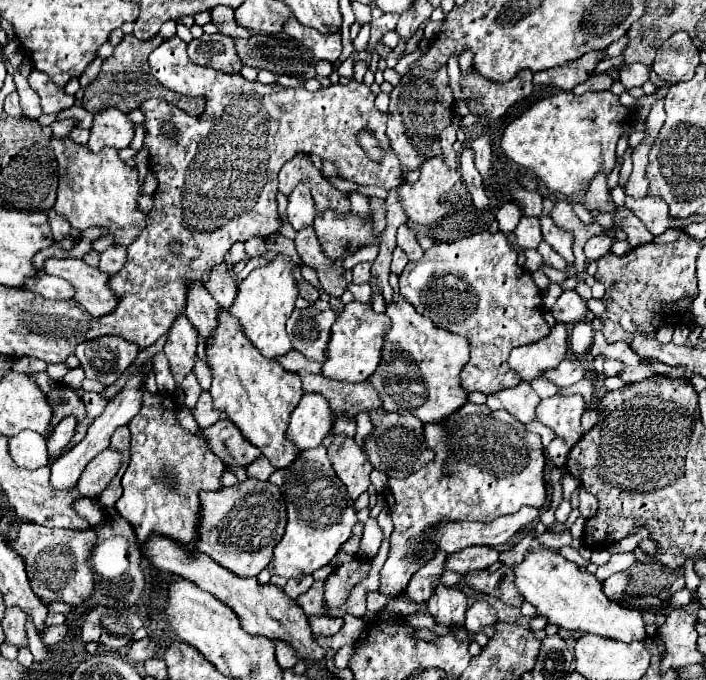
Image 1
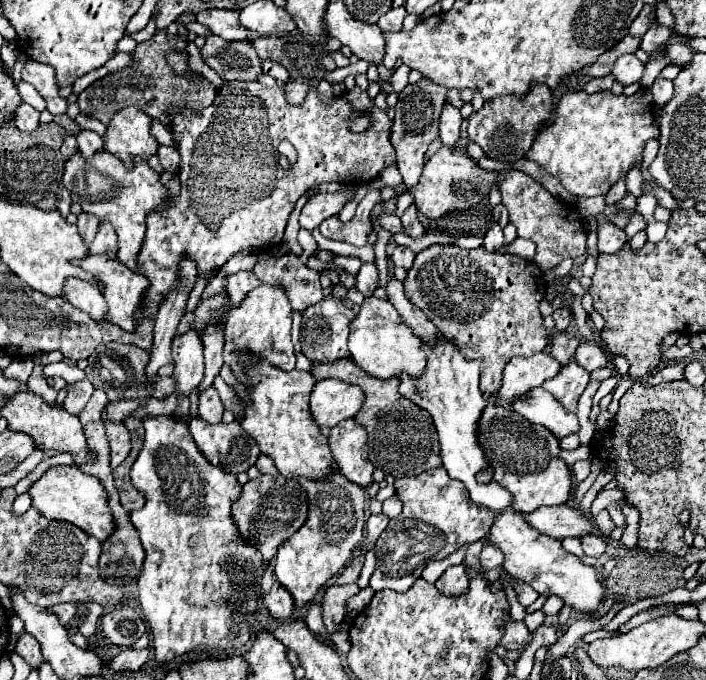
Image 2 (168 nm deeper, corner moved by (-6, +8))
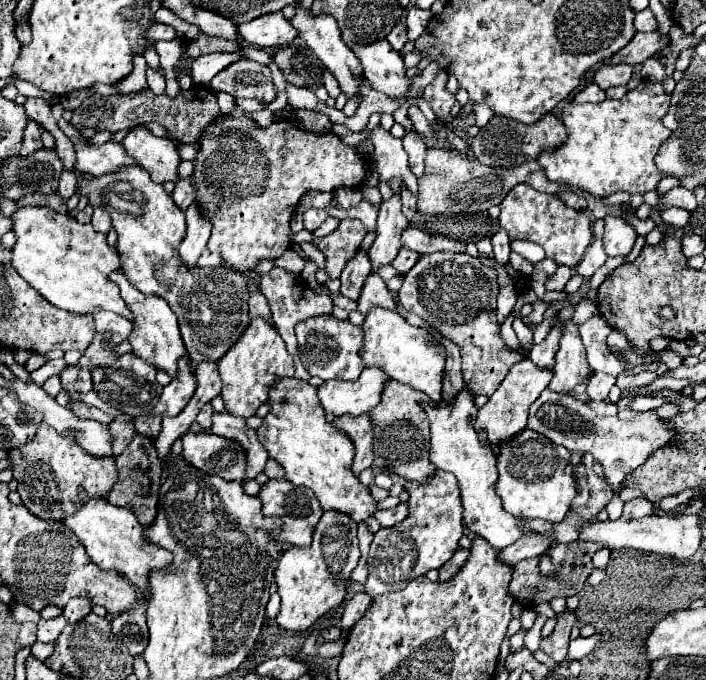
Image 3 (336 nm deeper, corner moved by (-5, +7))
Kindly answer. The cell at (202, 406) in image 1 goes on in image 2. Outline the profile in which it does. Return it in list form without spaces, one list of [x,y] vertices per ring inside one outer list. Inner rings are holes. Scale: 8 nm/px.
[[[211,386],[209,392],[203,392],[203,396],[199,398],[199,416],[209,422],[209,424],[219,424],[221,422],[221,414],[223,414],[223,404],[221,398],[217,394],[217,390]]]

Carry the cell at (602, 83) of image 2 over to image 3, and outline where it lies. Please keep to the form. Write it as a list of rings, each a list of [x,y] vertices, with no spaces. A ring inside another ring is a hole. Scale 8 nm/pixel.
[[[596,83],[588,85],[586,89],[582,89],[582,91],[574,97],[574,101],[578,101],[578,103],[600,103],[600,101],[604,101],[604,99],[606,99],[606,93],[600,91]]]

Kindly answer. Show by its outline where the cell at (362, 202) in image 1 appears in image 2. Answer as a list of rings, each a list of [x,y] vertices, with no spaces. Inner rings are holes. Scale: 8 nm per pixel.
[[[381,214],[379,216],[379,224],[381,224],[381,228],[389,230],[391,234],[403,232],[403,224],[401,224],[401,220],[395,214]]]

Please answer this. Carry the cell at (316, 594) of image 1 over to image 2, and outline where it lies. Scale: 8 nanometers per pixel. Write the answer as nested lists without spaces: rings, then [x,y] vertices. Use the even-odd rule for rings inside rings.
[[[357,584],[327,588],[323,596],[323,622],[329,634],[333,634],[341,624],[341,620],[345,618],[345,600],[355,596],[357,592],[359,592]]]

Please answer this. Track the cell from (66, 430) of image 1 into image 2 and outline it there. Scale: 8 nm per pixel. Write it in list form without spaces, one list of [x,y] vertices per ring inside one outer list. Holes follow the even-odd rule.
[[[83,378],[83,380],[75,382],[75,384],[67,384],[67,398],[65,398],[63,408],[69,414],[77,416],[81,412],[81,408],[85,408],[85,404],[89,402],[93,392],[95,392],[95,388],[87,378]]]

